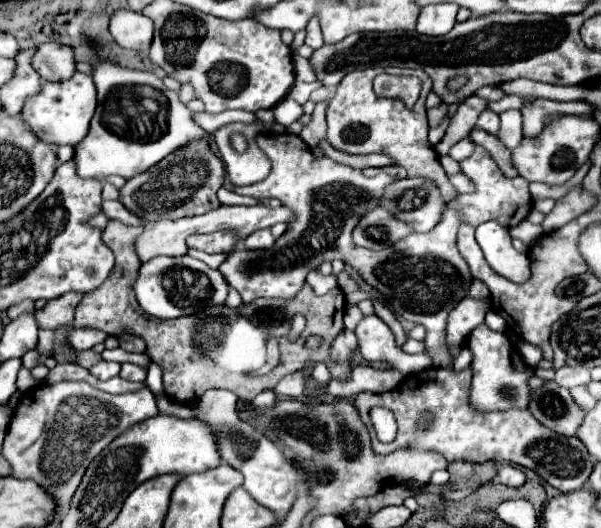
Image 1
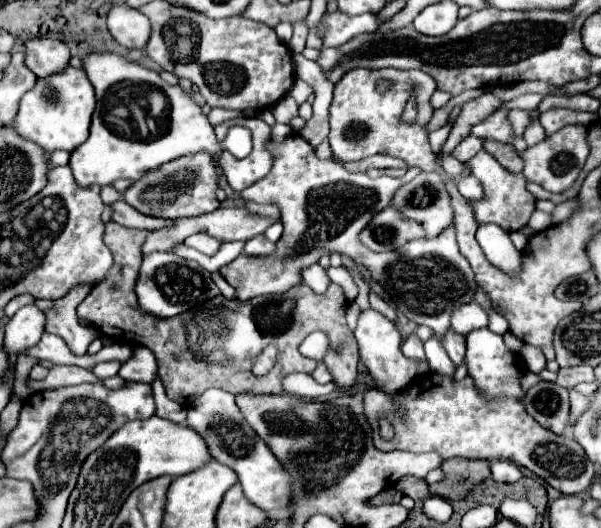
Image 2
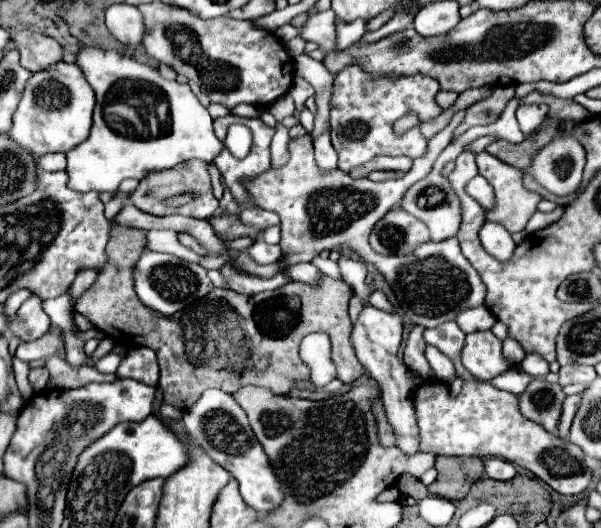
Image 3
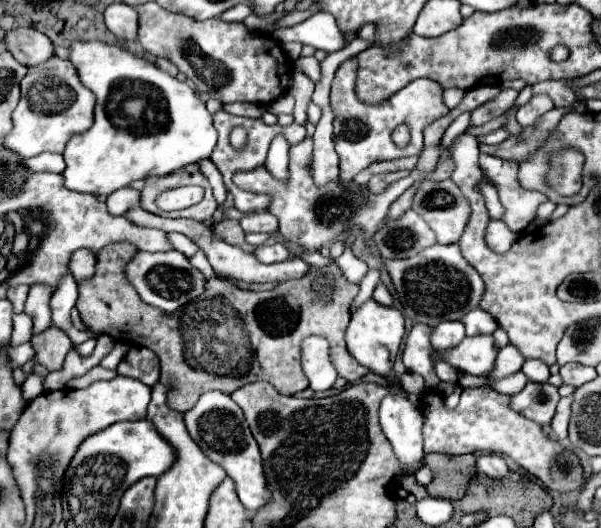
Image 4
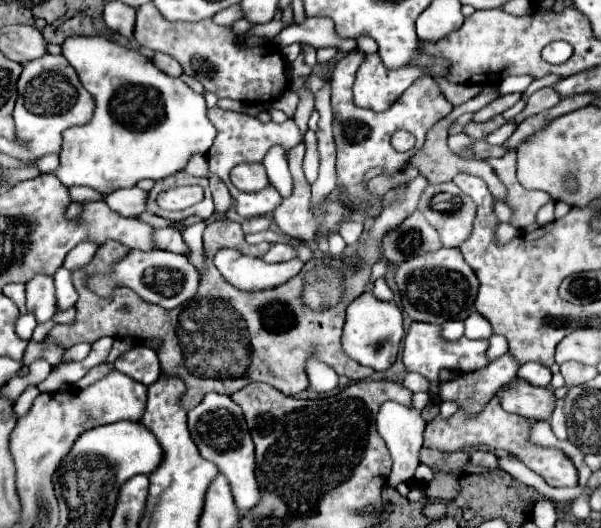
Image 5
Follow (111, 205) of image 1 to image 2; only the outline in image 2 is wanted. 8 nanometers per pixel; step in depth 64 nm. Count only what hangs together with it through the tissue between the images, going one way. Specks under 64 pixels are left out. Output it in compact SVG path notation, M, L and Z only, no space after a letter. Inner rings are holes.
M118 200L112 204L112 220L126 228L144 228L144 230L166 228L168 224L176 224L176 220L170 220L170 218L164 220L164 218L144 216L140 212L136 212L136 208L130 208L130 204L126 204L124 200Z

